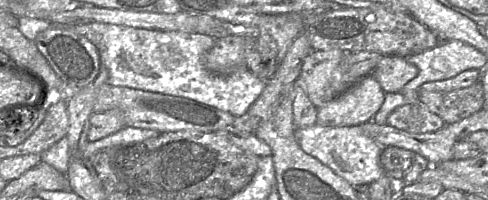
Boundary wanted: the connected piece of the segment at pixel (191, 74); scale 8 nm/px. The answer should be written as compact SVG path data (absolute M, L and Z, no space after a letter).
M96 21L74 23L72 26L99 50L101 64L109 72L108 82L114 86L185 97L235 117L245 114L266 87L266 82L246 66L229 75L208 71L203 57L216 41L209 35L147 30Z

